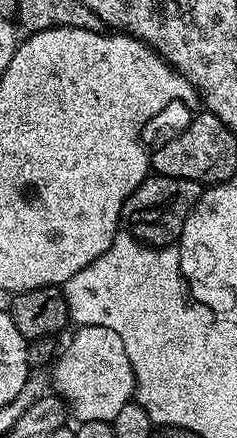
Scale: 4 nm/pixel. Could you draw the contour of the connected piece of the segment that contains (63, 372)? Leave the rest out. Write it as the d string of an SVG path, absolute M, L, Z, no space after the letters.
M84 324L77 331L54 364L53 391L66 401L75 421L113 422L125 404L134 400L132 362L128 362L124 342L120 342L120 334L116 334L116 330L108 330L108 326Z

